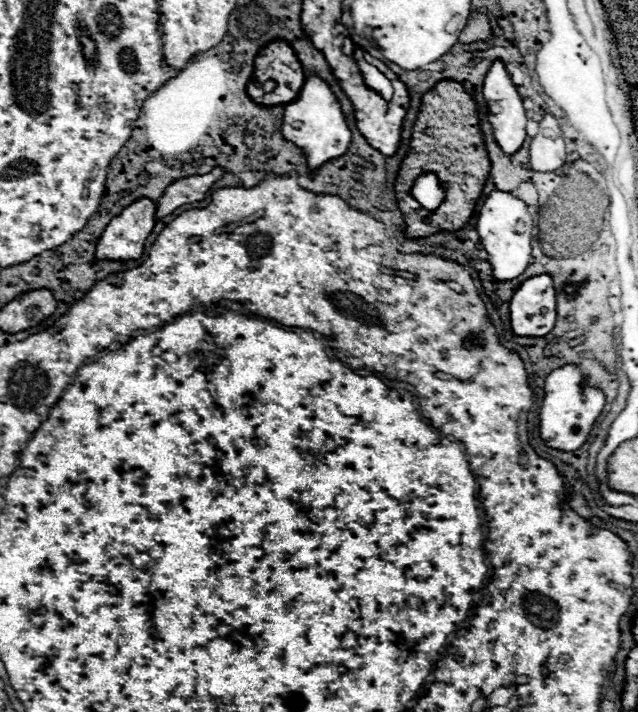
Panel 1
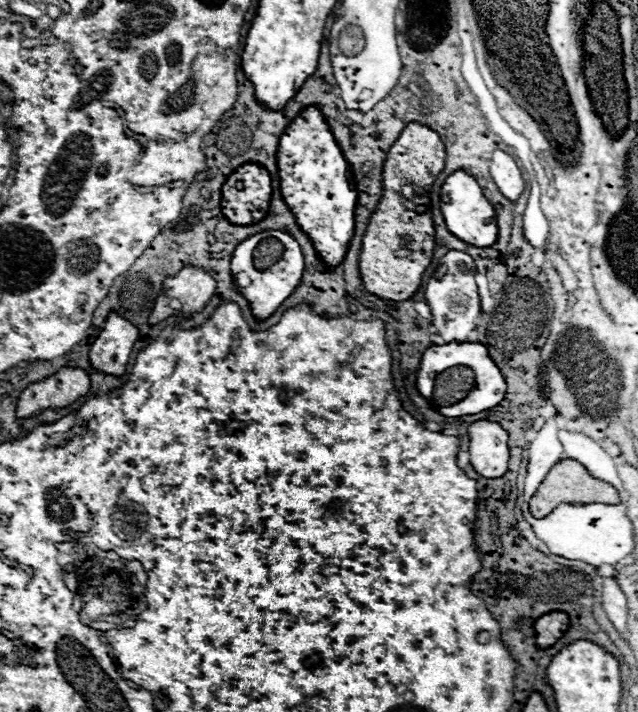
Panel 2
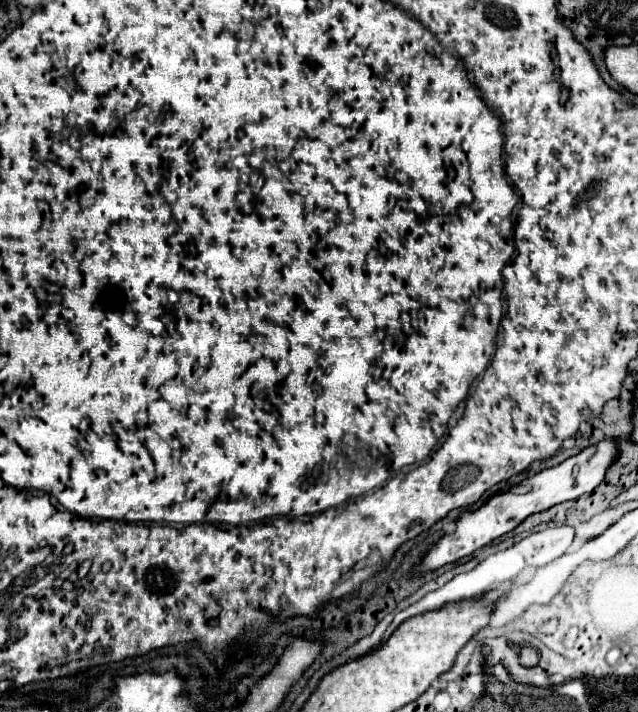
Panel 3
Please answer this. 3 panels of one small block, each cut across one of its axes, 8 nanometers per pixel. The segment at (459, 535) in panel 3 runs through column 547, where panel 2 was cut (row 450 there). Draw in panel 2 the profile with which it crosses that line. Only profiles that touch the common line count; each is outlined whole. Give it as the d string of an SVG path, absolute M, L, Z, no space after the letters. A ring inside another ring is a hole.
M478 420L468 426L470 464L484 478L504 476L508 470L510 448L508 432L492 420Z

